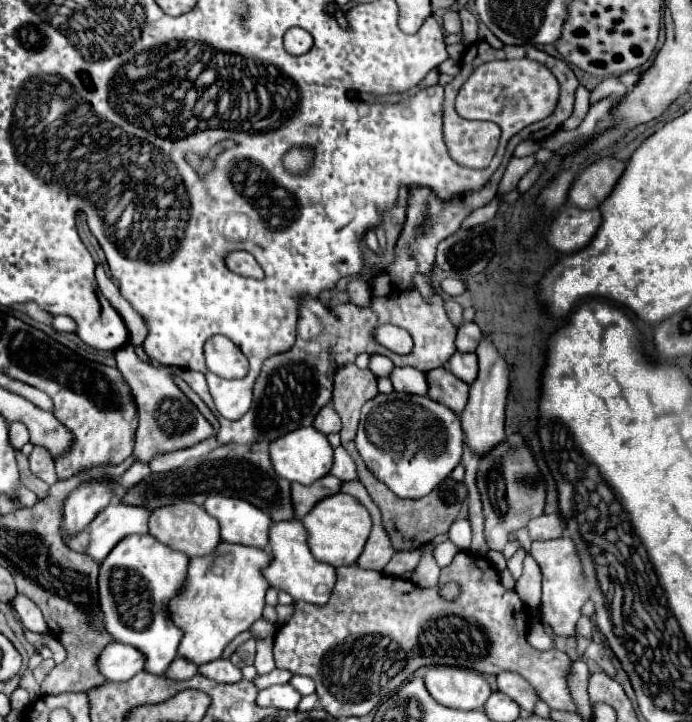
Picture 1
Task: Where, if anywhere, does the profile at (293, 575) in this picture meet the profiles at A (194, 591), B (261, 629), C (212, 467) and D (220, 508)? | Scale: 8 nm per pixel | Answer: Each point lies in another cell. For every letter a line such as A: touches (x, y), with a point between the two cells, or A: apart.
A: touches (266, 567)
B: apart
C: touches (284, 521)
D: touches (268, 536)

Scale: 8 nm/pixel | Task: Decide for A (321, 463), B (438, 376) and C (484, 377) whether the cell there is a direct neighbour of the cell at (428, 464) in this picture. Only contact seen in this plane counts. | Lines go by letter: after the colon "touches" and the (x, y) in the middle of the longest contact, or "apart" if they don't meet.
A: apart
B: touches (443, 404)
C: touches (462, 430)

